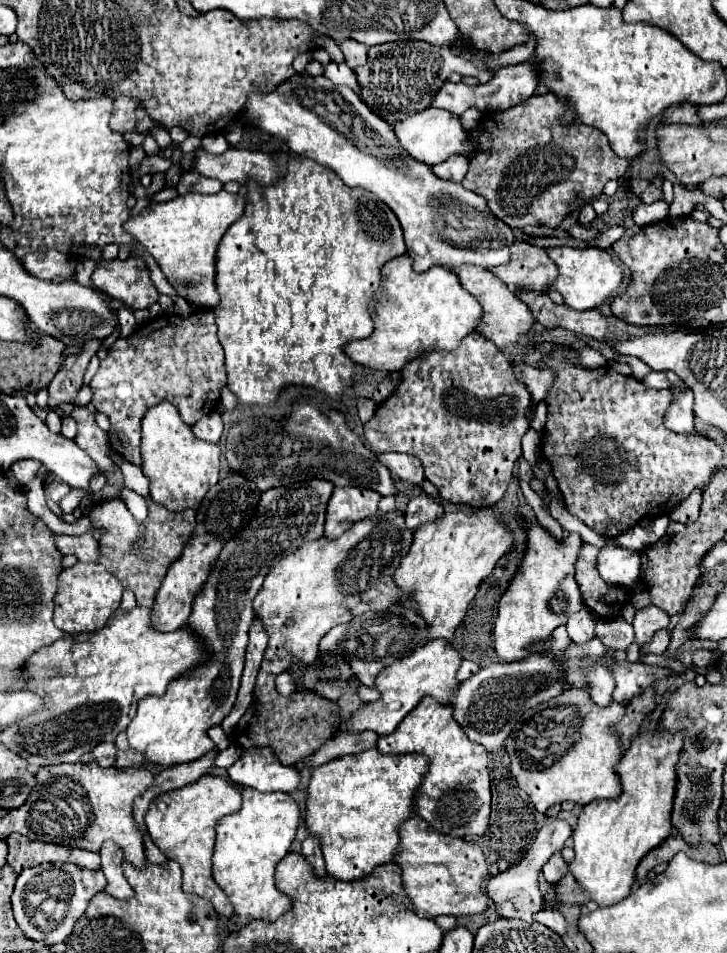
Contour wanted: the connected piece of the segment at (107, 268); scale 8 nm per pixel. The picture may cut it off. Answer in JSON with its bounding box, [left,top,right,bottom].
[92,255,158,309]

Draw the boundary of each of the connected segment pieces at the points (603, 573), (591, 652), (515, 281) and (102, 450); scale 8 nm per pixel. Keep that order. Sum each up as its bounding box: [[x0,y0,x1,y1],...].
[[598,543,640,587],[562,637,616,707],[490,241,558,291],[56,407,122,485]]

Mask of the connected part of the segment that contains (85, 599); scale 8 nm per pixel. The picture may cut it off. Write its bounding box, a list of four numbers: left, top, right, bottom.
[54,563,122,633]

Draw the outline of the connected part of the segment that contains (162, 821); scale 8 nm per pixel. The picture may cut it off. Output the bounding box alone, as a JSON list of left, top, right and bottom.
[146,775,240,917]

